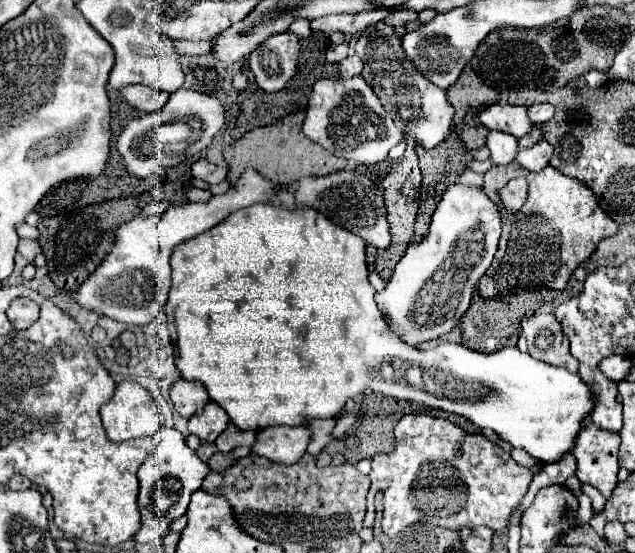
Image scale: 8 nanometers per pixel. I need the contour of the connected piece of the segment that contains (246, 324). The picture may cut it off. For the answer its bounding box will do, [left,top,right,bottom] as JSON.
[164,204,592,464]

